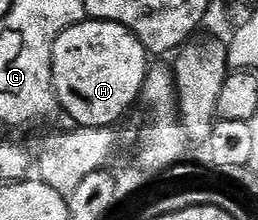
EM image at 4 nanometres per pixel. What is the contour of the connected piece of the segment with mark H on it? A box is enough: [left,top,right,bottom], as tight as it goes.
[52,19,150,128]

